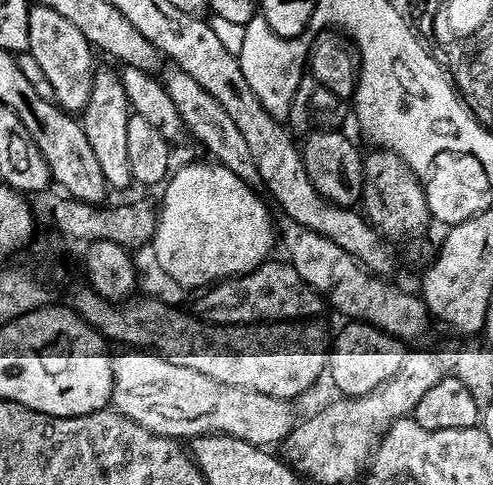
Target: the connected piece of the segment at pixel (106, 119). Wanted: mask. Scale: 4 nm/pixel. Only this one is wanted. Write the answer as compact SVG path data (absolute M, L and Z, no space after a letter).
M96 67L91 77L89 98L81 113L81 123L85 138L89 138L89 147L93 149L97 163L101 166L101 174L105 174L105 182L111 190L132 187L133 184L125 131L131 115L123 83L119 80L119 72Z

